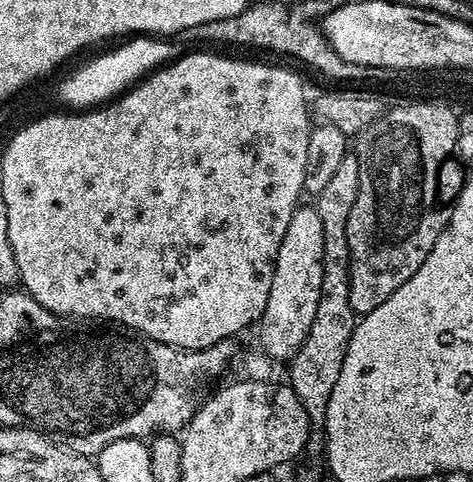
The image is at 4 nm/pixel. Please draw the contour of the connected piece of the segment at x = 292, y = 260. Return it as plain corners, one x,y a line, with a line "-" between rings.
300,206
292,214
292,222
288,222
288,230
284,230
284,242
280,242
280,250
276,254
276,266
272,274
272,290
268,290
268,302
262,311
262,318
257,325
258,340
261,351
275,362
289,362
300,350
304,338
308,338
308,330
312,330
312,318
316,318
316,306
320,306
320,294
324,282
324,222
320,220
317,207

